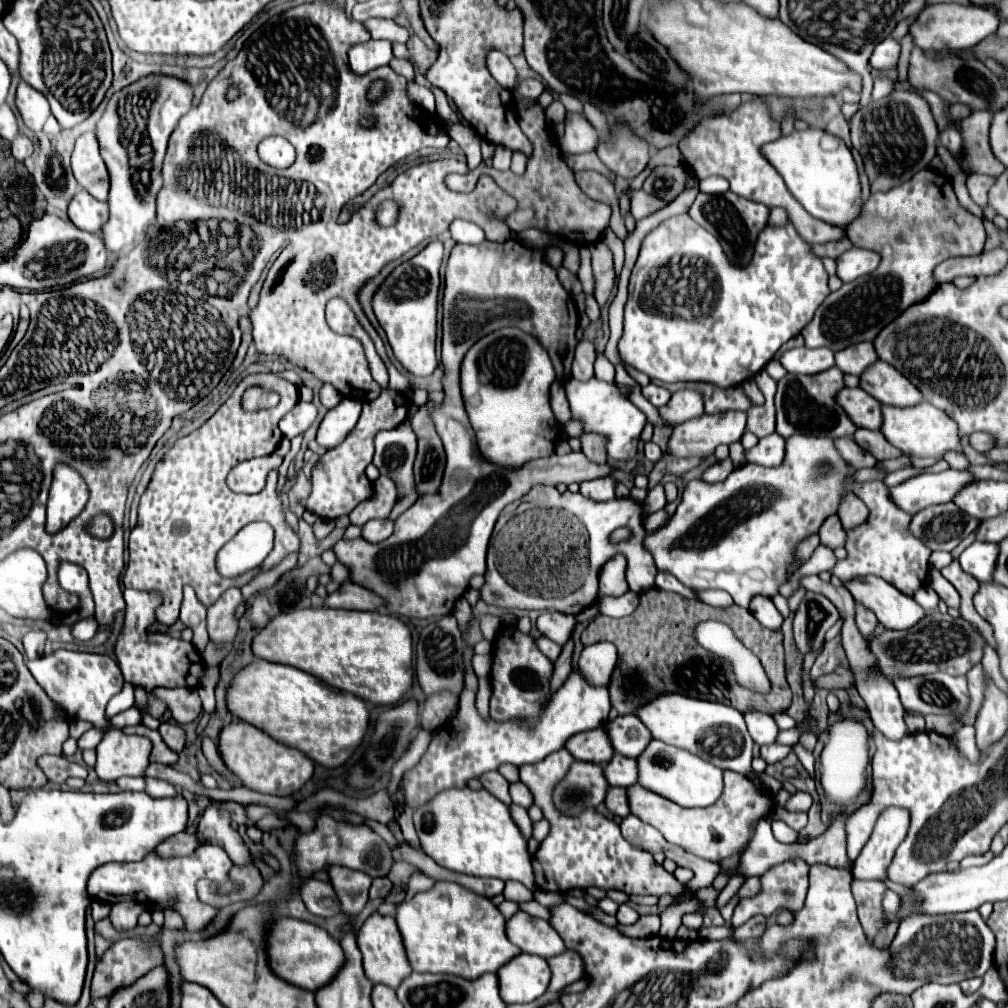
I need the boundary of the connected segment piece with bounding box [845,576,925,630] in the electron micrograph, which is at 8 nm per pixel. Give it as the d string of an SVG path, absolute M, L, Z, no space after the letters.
M879 576L853 578L845 586L855 602L869 608L889 630L911 628L921 616L925 616L925 610L913 598L905 596Z

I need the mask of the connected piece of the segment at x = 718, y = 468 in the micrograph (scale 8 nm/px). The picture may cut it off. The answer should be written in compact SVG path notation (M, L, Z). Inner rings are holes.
M725 458L725 460L713 464L711 468L707 468L707 470L703 472L701 480L711 482L711 484L713 484L713 482L723 482L731 472L733 472L733 462L731 462L731 458Z

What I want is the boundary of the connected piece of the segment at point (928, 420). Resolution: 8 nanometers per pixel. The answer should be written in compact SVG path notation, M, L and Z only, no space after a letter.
M929 402L911 406L911 408L895 408L895 406L883 406L883 424L881 434L903 454L909 456L931 456L931 458L943 458L947 450L961 452L959 436L957 436L957 424L945 416L939 408L933 408Z

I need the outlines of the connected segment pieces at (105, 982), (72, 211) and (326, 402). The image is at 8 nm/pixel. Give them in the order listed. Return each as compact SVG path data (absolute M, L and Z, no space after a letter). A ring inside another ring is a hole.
M123 938L119 942L115 942L109 950L105 950L105 954L101 956L101 960L95 966L95 974L93 974L93 982L91 982L91 1000L111 998L113 992L117 992L119 988L131 986L139 976L145 976L151 968L161 966L161 964L163 964L163 954L159 952L159 948L145 946L139 938Z
M81 190L69 202L67 214L77 228L89 230L89 232L101 232L101 224L105 224L109 210L105 202L99 202L89 192Z
M323 384L319 390L319 400L325 408L333 408L341 400L341 394L335 392L335 388L331 384Z

